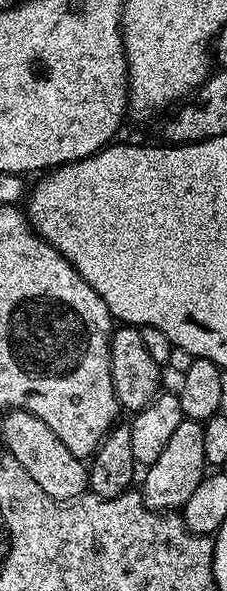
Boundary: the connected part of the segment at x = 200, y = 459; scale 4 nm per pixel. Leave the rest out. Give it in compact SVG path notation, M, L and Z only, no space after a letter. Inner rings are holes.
M184 418L181 426L177 426L177 430L173 430L173 435L169 437L169 443L165 445L165 450L161 450L157 462L146 465L144 472L147 473L144 476L142 473L141 484L143 480L143 488L141 487L141 495L145 506L151 508L154 512L174 512L182 509L183 504L189 502L193 490L197 490L197 486L203 481L208 468L209 465L205 458L205 430L203 425L198 420Z

